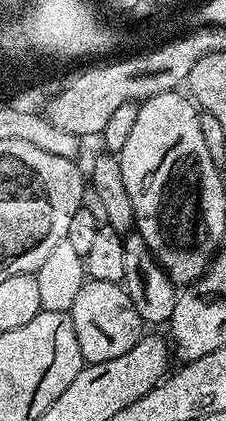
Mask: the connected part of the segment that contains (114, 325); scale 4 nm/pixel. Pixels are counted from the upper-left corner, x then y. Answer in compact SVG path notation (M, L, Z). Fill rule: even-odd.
M84 281L69 313L73 320L73 332L77 332L81 356L87 364L114 360L116 356L129 352L129 348L133 348L133 344L137 344L145 334L145 323L137 308L133 308L133 300L129 300L122 285L117 282Z

